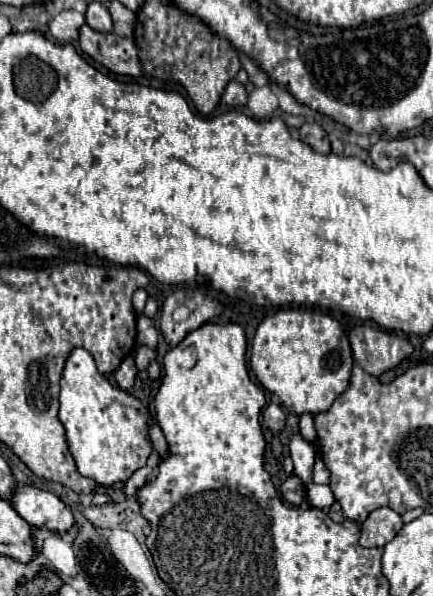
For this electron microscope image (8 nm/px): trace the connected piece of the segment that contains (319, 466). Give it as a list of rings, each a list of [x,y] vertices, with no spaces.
[[[318,457],[314,465],[314,483],[328,483],[328,481],[330,481],[330,471],[324,467],[322,459]]]

